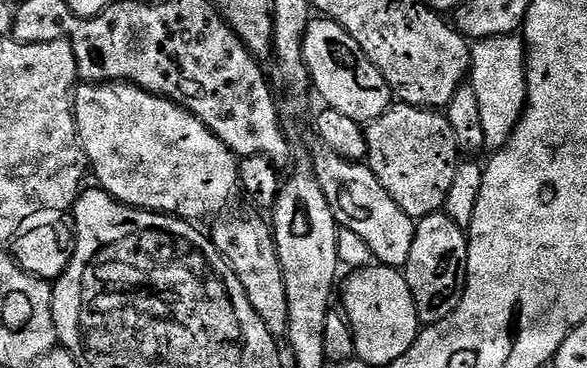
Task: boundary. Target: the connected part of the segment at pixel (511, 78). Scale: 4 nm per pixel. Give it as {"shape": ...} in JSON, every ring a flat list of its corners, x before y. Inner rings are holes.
{"shape":[[519,34,499,35,481,39,471,48,472,66,470,68,470,86,478,93,478,105,482,112,482,129,486,133,485,148,495,153,506,145,512,131,518,125,524,112,524,102,528,100,528,60,524,49,524,40]]}

